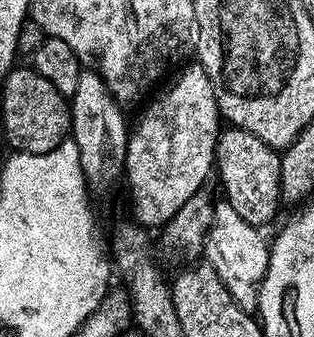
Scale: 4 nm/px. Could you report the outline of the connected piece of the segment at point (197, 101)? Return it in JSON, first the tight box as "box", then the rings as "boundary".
{"box":[126,66,221,215],"boundary":[[[184,66],[183,75],[175,79],[175,84],[164,95],[159,95],[143,111],[139,124],[132,126],[127,140],[126,178],[131,178],[129,199],[139,199],[139,211],[172,211],[174,215],[187,198],[196,194],[210,169],[215,163],[215,146],[221,131],[221,116],[216,105],[212,83],[203,67]]]}

